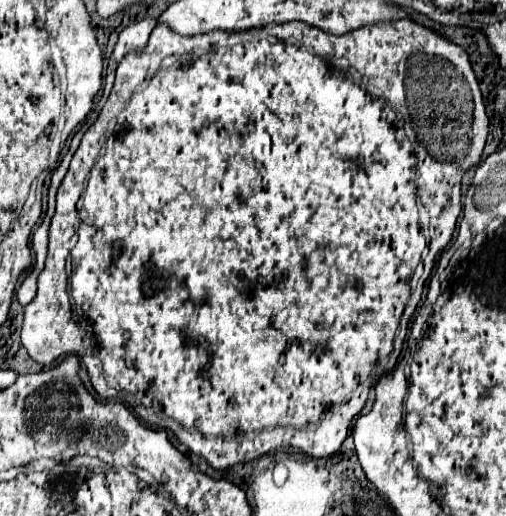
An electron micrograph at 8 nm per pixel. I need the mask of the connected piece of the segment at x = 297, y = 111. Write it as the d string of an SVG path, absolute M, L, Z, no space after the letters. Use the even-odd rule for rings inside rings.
M401 19L401 21L387 21L387 23L379 23L379 25L367 25L367 27L361 27L361 29L355 29L355 31L349 31L349 33L345 33L345 35L339 35L339 37L337 37L337 35L331 35L331 33L327 33L327 32L325 32L325 31L319 31L319 29L315 29L315 27L309 27L309 25L305 25L305 23L303 23L303 35L301 35L301 39L299 39L299 41L295 41L295 39L283 39L283 41L281 41L281 39L277 39L277 37L273 37L273 35L267 35L267 37L263 37L263 39L253 39L253 33L251 33L251 31L243 31L243 33L229 33L229 31L211 31L211 33L207 33L207 35L204 35L204 34L203 34L203 35L198 35L198 36L197 36L197 35L196 35L196 36L194 36L194 37L185 37L185 36L181 36L181 35L177 35L177 33L173 33L173 31L171 31L171 29L169 29L169 25L165 25L165 23L159 23L159 25L157 25L157 27L155 27L155 29L153 29L153 33L151 33L151 37L149 37L149 43L147 43L147 45L145 45L145 47L143 47L143 49L135 49L135 51L131 51L131 53L129 53L129 55L127 55L127 57L123 57L123 61L121 61L121 63L119 63L119 67L117 67L117 77L115 77L115 85L113 85L113 91L111 91L111 95L109 95L109 99L107 99L107 103L105 103L105 107L103 107L103 111L101 111L101 115L99 115L99 119L97 119L97 121L95 121L95 123L93 123L93 125L91 125L91 127L89 127L89 131L87 131L87 133L85 133L85 135L83 135L83 141L81 141L81 145L79 145L79 149L77 149L77 151L75 151L75 154L74 154L74 155L73 155L73 159L71 159L71 167L69 167L69 173L67 173L67 175L65 175L65 179L63 179L63 183L61 183L61 187L59 187L59 191L57 191L57 211L55 211L55 215L53 215L53 221L51 221L51 229L49 229L49 255L47 255L47 261L45 261L45 269L43 269L43 271L41 271L41 273L39 273L39 279L37 279L37 295L35 295L35 299L33 299L33 301L31 301L31 303L29 303L29 305L25 305L25 307L24 307L24 319L23 319L23 324L22 324L22 327L21 327L21 343L22 343L22 345L23 345L23 347L25 347L25 349L27 349L27 352L28 352L28 354L29 354L29 356L30 356L30 357L31 357L31 359L35 359L35 361L37 361L37 363L41 363L41 365L53 365L53 363L55 363L55 361L61 361L61 355L63 355L63 357L69 357L69 355L75 355L75 357L77 357L77 359L79 359L79 361L81 361L81 365L83 365L83 367L85 367L85 369L87 369L87 373L89 373L89 381L91 381L91 385L93 385L93 389L95 389L95 391L97 391L97 393L99 393L99 395L101 395L101 397L105 397L105 399L107 399L107 393L111 393L111 385L115 385L115 389L119 389L119 401L121 401L121 403L125 403L125 401L137 401L137 403L127 403L127 407L129 407L129 409L133 409L133 413L135 413L135 411L137 411L137 417L143 417L143 421L147 421L147 423L155 423L155 425L161 425L161 427L167 427L167 429L171 429L171 431L173 431L173 435L175 435L175 437L177 437L177 439L179 439L179 441L181 441L181 443L183 443L183 445L187 445L187 447L189 447L189 449L191 449L191 451L193 451L193 453L197 453L197 455L201 455L201 457L203 457L203 459L205 459L205 461L207 461L207 463L209 463L209 465L211 465L211 467L213 467L213 469L229 469L229 467L233 467L233 465L237 465L237 463L247 463L247 461L251 461L251 459L257 459L257 457L261 457L261 455L265 455L265 453L269 453L269 451L273 451L273 449L279 449L279 447L287 447L287 445L293 445L293 447L299 447L299 449L301 449L301 451L305 451L305 453L307 453L307 455L311 455L311 457L329 457L329 455L333 455L333 453L335 453L335 451L337 451L337 449L339 449L339 447L341 447L341 443L343 443L343 441L345 441L345 437L347 437L347 433L349 433L349 425L351 425L351 421L353 421L353 419L355 419L355 417L357 417L357 415L359 415L359 413L361 413L361 409L363 409L363 407L365 407L365 401L359 401L359 403L357 403L357 401L351 401L351 399L353 399L353 393L355 393L355 391L357 391L357 389L359 389L359 387L361 387L361 385L363 385L363 383L367 383L367 381L371 381L371 371L373 371L373 367L375 367L375 363L379 363L379 359L385 359L385 357L387 357L387 355L389 355L389 353L393 353L393 351L391 351L391 349L395 349L395 339L393 339L393 337L397 337L397 327L399 327L399 319L401 319L401 315L403 315L403 309L405 309L405 305L407 305L407 301L409 301L409 289L411 289L411 277L413 277L413 273L415 273L415 267L417 267L417 265L419 265L419 261L421 261L421 253L423 253L423 249L425 249L425 247L427 247L427 240L428 240L428 234L429 234L429 233L431 233L431 255L437 255L437 253L439 253L439 251L443 251L443 249L445 249L445 247L447 247L447 243L449 243L449 241L451 241L451 233L453 233L453 229L455 229L455 223L457 223L457 217L459 217L459 213L461 213L461 179L463 179L463 175L465 175L465 171L467 171L467 169L469 169L469 167L473 167L473 165L477 165L477 163L479 163L479 159L481 159L481 153L483 153L483 145L485 145L485 137L487 137L487 131L489 131L489 117L487 117L487 111L485 111L485 105L483 105L483 97L481 97L481 91L479 91L479 83L477 83L477 79L475 79L475 73L473 73L473 69L471 69L471 63L469 63L469 59L467 59L467 53L465 53L465 51L463 51L463 49L461 49L461 47L459 47L459 45L453 45L453 43L451 43L451 41L447 41L447 39L445 39L445 37L441 37L441 35L437 35L437 33L433 33L433 31L431 31L431 29L425 29L425 27L423 27L423 25L417 25L417 23L413 23L413 21L411 21L411 19ZM174 54L176 54L176 55L181 55L181 54L183 54L183 75L181 75L181 73L179 73L179 57L169 57L169 56L171 56L171 55L174 55ZM341 57L345 57L345 59L347 59L347 61L349 61L349 65L351 65L351 67L353 67L353 69L357 69L357 71L359 71L359 75L363 75L363 77L367 77L367 79L369 79L369 81L371 81L371 83L373 83L373 85L375 85L375 87L377 87L377 89L381 89L381 91L383 91L383 93L385 93L385 97L387 97L387 99L389 99L389 101L391 101L391 103L395 103L395 107L397 107L397 111L399 111L399 113L401 113L401 115L403 115L403 119L405 119L405 121L407 121L407 123L411 123L411 127L413 127L413 131L415 131L415 135L417 135L417 159L416 159L416 156L415 156L415 153L413 153L413 145L407 145L407 135L405 135L405 129L403 129L403 121L399 121L399 113L395 113L395 109L391 109L391 105L387 105L387 99L385 99L385 97L383 97L383 95L381 95L381 93L371 93L371 87L355 87L355 81L345 81L345 69L339 69L339 65L341 65L341 63L343 63L343 61L335 61L335 59L341 59ZM289 71L305 71L305 77L281 77L281 75L289 75ZM405 81L411 81L411 89L409 89L409 87L407 87L407 85L405 85ZM417 161L419 161L419 199L423 199L423 205L425 205L425 208L424 208L424 207L418 207L418 211L419 211L419 213L417 213L417 195L416 195L416 193L417 193L417 190L416 190L416 187L415 187L415 177L416 177L416 162L417 162ZM81 192L83 192L83 221L79 221L79 213L78 213L78 209L77 209L77 207L76 207L76 205L77 205L77 202L78 202L78 201L79 201L79 198L80 198L80 196L81 196ZM69 251L71 251L71 259L73 259L73 271L71 271L71 293L73 293L73 299L75 299L75 307L77 307L77 309L75 309L75 311L79 311L79 313L81 313L81 317L83 317L83 319L81 319L81 321L83 321L83 323L85 323L85 325L91 325L91 327L93 327L93 333L95 333L95 335L97 335L97 339L99 339L99 353L97 353L97 357L99 357L99 359L101 359L101 369L103 369L103 373L99 373L99 361L95 361L95 357L91 357L91 333L89 333L89 329L87 329L87 331L81 331L81 329L79 329L79 325L77 325L77 321L75 321L75 319L73 319L73 309L71 309L71 301L69 301L69 291L67 291L67 279L69 279L69 277L67 277L67 259L69 259ZM277 427L281 427L281 435L263 435L263 431L273 431L273 429L277 429Z

